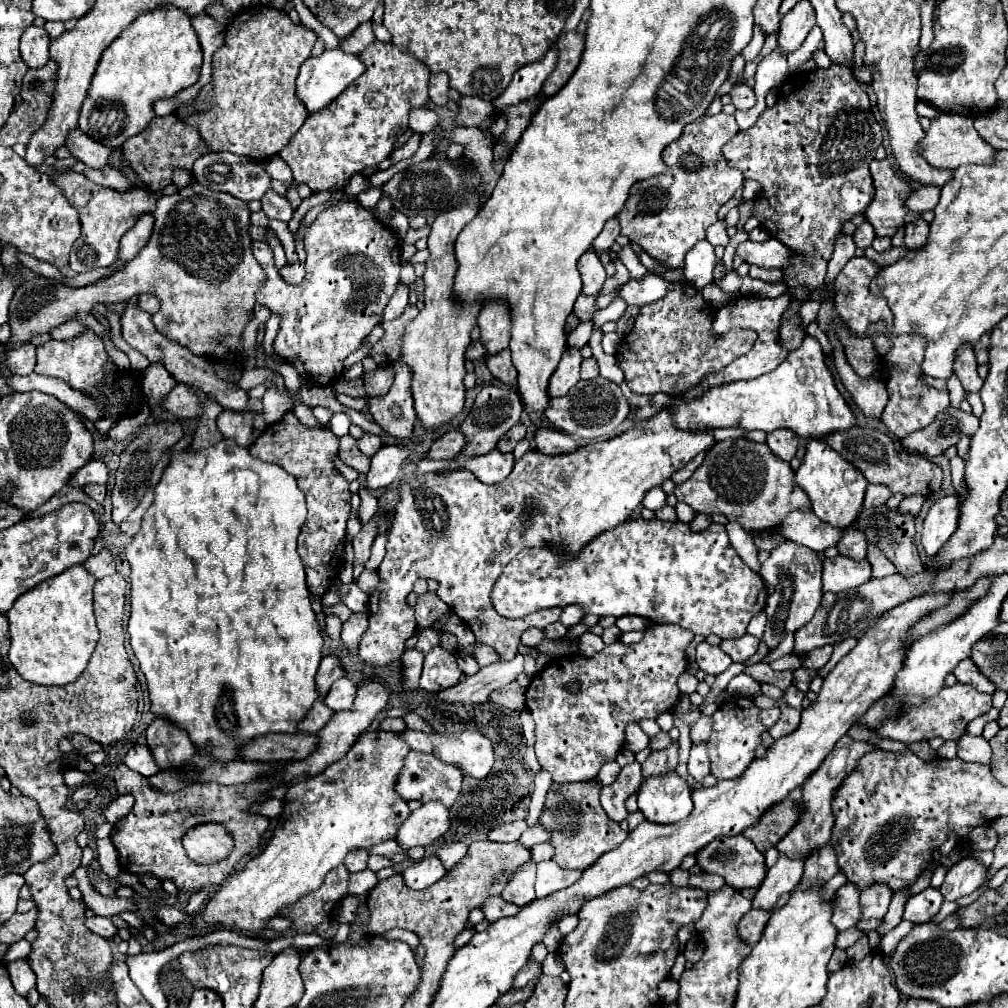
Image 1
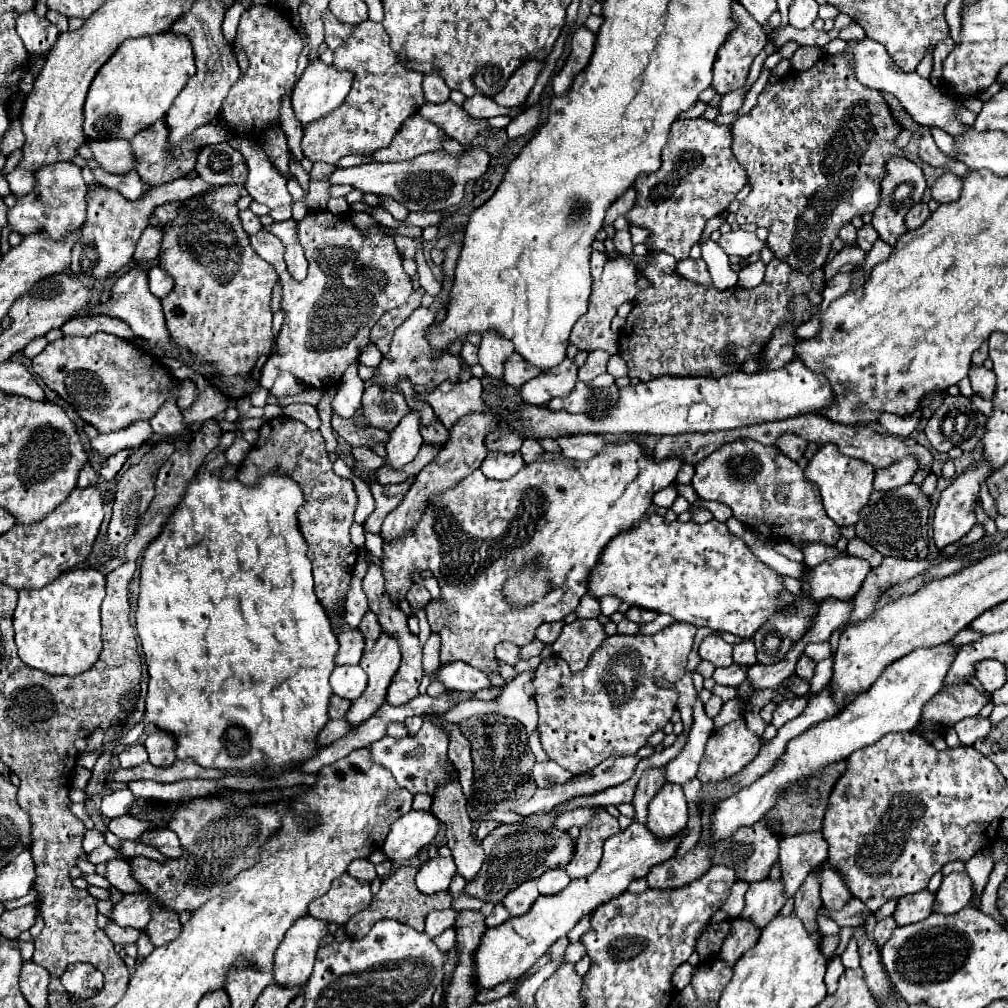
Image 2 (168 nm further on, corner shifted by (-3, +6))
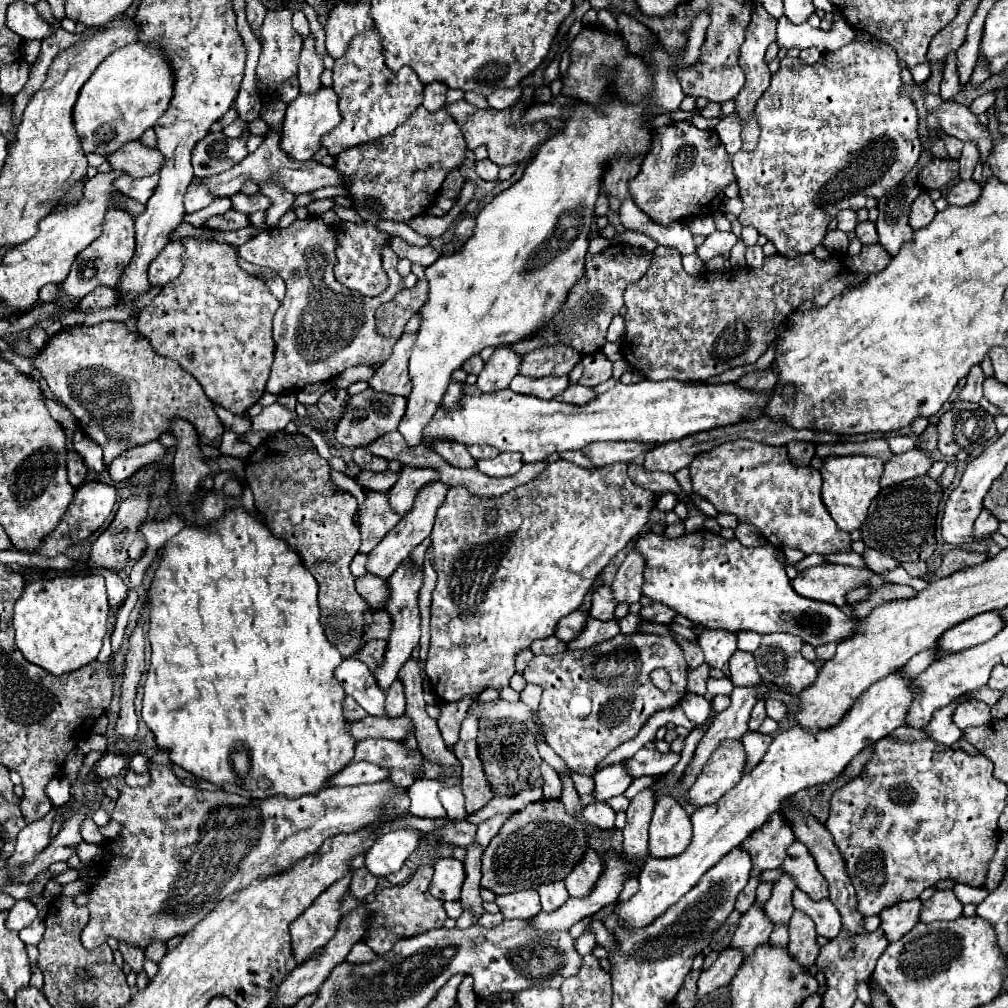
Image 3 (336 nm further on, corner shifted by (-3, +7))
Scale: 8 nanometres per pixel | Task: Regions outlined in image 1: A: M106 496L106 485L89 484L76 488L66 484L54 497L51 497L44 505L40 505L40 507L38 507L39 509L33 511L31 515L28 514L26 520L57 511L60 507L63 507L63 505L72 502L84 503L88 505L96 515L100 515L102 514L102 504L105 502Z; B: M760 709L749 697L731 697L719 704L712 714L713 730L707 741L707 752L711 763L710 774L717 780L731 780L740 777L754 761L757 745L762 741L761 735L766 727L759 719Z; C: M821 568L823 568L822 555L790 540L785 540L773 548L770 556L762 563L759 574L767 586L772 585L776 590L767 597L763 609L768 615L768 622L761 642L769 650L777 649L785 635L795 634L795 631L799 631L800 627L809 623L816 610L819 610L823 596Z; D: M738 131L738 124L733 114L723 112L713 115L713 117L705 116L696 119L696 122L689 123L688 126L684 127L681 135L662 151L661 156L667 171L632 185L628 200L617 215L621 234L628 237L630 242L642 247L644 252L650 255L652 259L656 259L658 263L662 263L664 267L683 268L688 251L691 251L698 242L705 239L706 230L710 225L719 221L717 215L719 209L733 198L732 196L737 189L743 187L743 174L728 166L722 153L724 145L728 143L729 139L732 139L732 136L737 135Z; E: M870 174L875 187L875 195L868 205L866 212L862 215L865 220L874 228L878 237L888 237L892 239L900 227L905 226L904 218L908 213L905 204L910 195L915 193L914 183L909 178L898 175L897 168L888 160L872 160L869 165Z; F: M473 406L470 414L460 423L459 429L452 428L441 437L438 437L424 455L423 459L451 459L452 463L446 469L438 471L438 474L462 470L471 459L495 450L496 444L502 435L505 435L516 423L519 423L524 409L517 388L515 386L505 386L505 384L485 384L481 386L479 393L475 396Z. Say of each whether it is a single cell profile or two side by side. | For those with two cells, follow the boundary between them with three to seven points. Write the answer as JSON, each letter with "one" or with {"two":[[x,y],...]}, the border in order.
{"A":{"two":[[81,487],[91,497],[101,505]]},"B":"one","C":"one","D":"one","E":"one","F":{"two":[[459,429],[463,434],[463,444],[459,452],[451,460]]}}

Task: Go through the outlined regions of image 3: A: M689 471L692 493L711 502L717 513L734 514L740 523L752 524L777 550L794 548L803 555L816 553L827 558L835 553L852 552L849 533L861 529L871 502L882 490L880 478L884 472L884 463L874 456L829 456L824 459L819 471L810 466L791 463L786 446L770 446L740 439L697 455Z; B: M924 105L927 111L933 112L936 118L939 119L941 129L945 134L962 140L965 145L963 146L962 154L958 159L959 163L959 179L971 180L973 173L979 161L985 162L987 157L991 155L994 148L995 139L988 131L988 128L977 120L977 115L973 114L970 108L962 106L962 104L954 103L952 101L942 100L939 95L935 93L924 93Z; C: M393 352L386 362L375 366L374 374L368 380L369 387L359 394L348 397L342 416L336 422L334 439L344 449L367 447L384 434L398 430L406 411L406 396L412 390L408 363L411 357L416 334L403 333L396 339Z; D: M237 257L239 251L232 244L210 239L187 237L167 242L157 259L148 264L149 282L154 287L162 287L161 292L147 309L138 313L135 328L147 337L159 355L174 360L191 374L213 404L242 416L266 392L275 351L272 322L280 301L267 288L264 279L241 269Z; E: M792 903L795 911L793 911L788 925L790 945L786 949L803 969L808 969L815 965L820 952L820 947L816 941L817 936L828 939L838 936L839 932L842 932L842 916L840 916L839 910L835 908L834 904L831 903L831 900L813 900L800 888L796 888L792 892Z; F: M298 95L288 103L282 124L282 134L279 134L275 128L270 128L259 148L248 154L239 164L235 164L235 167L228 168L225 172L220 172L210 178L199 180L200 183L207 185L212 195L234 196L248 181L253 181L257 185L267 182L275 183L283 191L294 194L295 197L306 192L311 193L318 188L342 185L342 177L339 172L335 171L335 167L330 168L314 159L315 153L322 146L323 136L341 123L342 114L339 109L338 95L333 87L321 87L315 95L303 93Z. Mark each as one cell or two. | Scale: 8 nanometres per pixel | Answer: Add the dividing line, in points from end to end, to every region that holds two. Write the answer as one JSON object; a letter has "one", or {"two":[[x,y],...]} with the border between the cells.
{"A":{"two":[[820,471],[822,479],[820,498],[822,503],[834,522],[841,529],[849,532]]},"B":{"two":[[964,142],[970,140],[976,145],[980,160]]},"C":{"two":[[369,387],[377,391],[405,397]]},"D":{"two":[[182,241],[183,252],[180,271],[174,279],[161,286]]},"E":{"two":[[795,910],[802,911],[810,919],[818,934]]},"F":{"two":[[282,134],[278,145],[288,157],[295,160],[313,159]]}}

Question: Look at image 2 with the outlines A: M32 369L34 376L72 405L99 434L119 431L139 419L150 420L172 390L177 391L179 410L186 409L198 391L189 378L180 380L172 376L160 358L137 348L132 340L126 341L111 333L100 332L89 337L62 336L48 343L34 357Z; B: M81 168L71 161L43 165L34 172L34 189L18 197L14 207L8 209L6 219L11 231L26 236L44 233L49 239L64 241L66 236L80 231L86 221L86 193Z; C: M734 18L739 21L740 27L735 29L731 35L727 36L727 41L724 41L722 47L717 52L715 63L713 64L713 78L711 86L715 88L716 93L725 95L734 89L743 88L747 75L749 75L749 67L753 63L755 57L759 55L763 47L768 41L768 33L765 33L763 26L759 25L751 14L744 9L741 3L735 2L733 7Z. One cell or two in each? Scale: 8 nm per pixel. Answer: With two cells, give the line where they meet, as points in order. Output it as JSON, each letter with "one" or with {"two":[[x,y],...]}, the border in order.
{"A":"one","B":"one","C":"one"}

